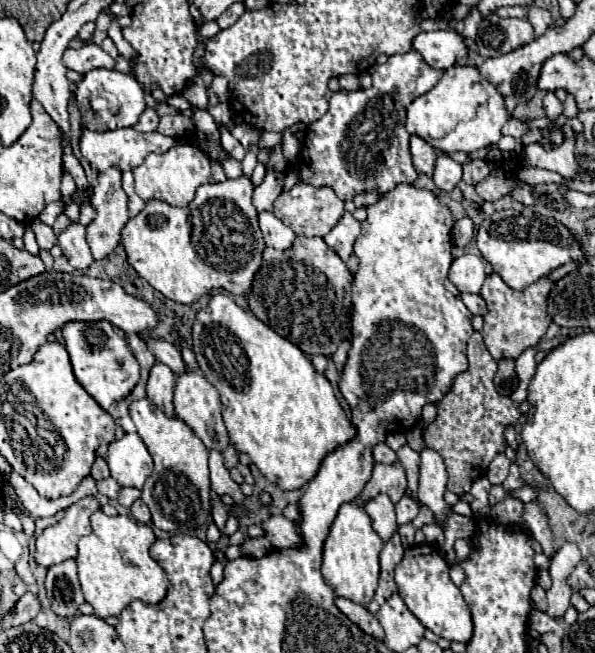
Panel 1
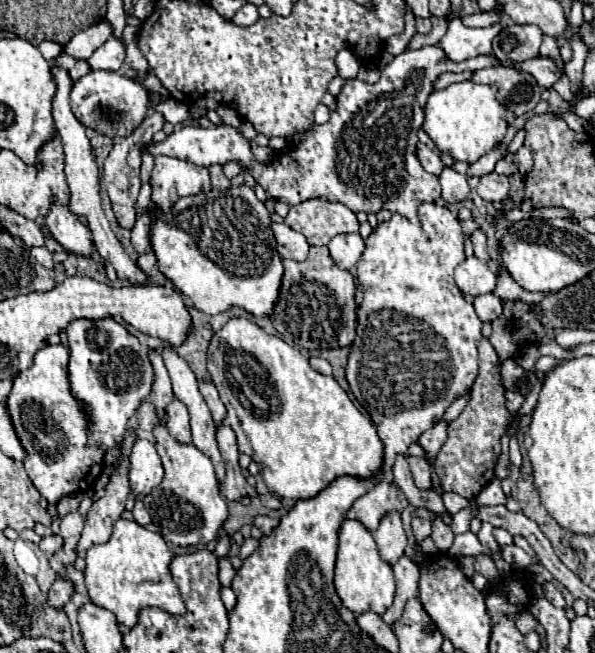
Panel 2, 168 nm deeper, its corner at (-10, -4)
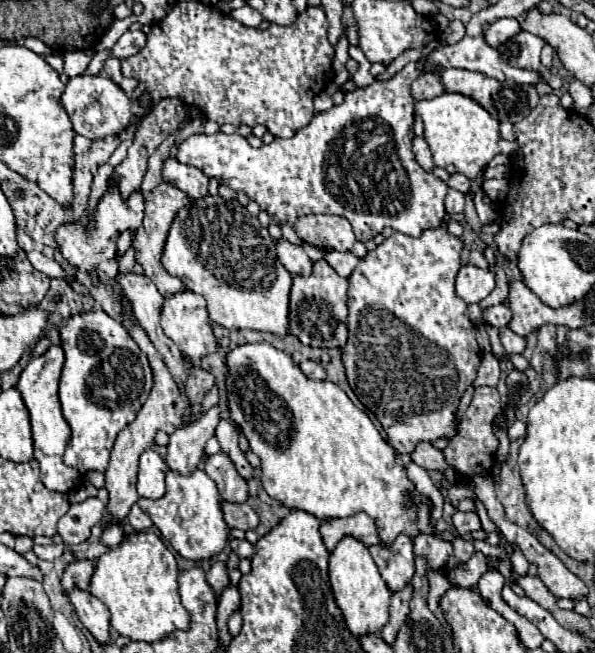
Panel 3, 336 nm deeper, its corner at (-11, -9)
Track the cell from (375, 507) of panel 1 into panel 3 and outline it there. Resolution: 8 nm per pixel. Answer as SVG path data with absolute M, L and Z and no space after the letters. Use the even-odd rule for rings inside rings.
M399 535L389 547L373 545L369 547L369 553L387 583L387 587L395 593L411 581L415 575L415 555L413 555L413 541L405 535Z

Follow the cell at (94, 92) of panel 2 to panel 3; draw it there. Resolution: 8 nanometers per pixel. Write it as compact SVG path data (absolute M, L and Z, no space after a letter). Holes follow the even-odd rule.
M79 75L71 77L65 83L65 91L59 99L63 109L67 111L73 129L87 137L87 139L103 139L107 135L119 135L121 131L127 129L127 125L133 121L133 99L129 99L119 85L115 85L111 79L103 75Z

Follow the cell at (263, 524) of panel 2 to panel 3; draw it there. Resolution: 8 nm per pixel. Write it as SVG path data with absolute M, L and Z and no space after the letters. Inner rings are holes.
M221 501L221 511L223 511L223 519L229 527L249 531L249 529L257 529L257 525L259 525L257 513L247 503Z

